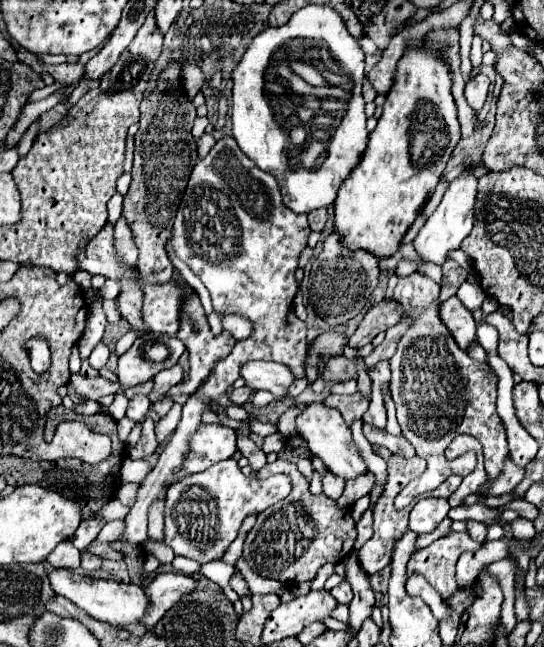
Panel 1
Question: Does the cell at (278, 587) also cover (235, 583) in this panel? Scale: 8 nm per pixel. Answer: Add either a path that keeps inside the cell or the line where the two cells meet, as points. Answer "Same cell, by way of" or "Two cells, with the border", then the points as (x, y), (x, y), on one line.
Two cells, with the border (235, 570), (240, 571), (240, 573), (244, 576), (244, 579), (248, 584), (250, 594)

